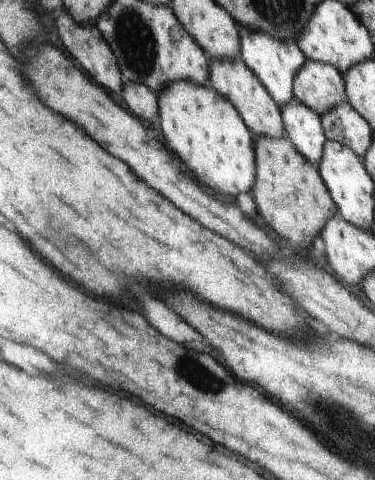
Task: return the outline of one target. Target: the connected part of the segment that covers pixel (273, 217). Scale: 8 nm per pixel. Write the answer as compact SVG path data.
M288 136L258 137L256 151L257 174L251 194L256 198L258 214L293 247L312 249L315 236L338 213L320 169L297 151Z

